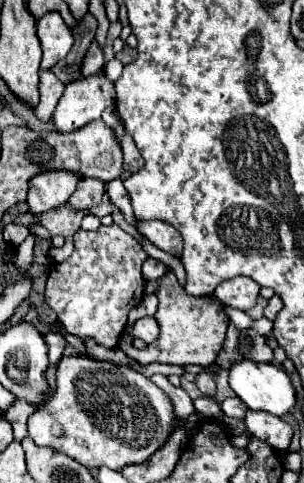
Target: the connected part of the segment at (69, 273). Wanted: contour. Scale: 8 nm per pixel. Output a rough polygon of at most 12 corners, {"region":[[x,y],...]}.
{"region":[[77,230],[45,298],[65,330],[115,348],[145,292],[141,244]]}

